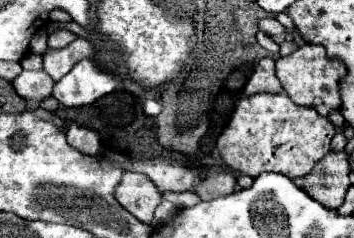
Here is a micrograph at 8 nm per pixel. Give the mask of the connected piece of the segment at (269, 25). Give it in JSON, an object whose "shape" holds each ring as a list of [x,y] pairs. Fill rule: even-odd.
{"shape":[[[264,18],[258,22],[258,30],[266,32],[268,36],[276,36],[276,34],[284,34],[286,28],[276,18]]]}

